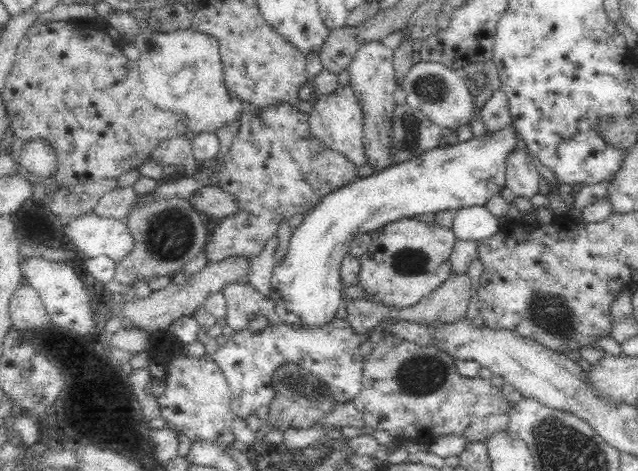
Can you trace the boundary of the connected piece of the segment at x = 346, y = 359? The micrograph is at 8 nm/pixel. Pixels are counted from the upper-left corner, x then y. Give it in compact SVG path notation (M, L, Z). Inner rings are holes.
M333 318L324 326L291 326L279 324L268 326L259 334L251 334L247 328L229 336L229 342L218 347L213 363L223 372L232 391L231 411L234 417L245 421L261 407L268 406L273 399L271 375L287 361L298 363L303 369L320 377L332 393L337 403L351 401L362 388L363 360L359 344L363 340L357 336L347 318Z

